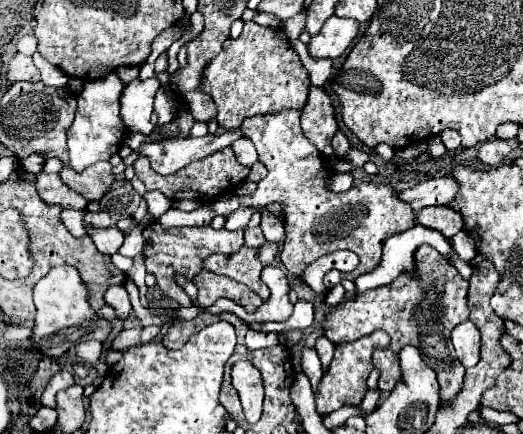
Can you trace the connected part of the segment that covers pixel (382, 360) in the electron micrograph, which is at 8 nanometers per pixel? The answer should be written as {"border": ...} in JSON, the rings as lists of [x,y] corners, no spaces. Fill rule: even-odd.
{"border":[[[420,245],[414,253],[414,273],[400,273],[396,281],[390,285],[372,289],[370,293],[358,295],[354,301],[344,301],[332,309],[328,315],[328,321],[324,325],[324,335],[336,343],[346,345],[360,337],[370,335],[376,329],[384,329],[392,341],[386,349],[374,351],[374,369],[380,371],[378,389],[388,393],[394,389],[400,367],[398,367],[398,351],[404,345],[418,347],[422,359],[436,369],[442,403],[450,403],[456,393],[462,389],[464,381],[464,365],[458,361],[454,347],[450,345],[450,333],[452,329],[468,319],[468,281],[464,281],[458,273],[458,269],[444,261],[444,257],[430,245]],[[420,303],[440,303],[438,315],[420,309]]]}

